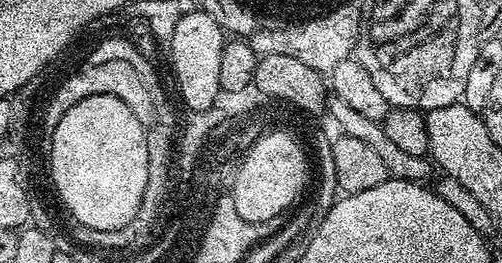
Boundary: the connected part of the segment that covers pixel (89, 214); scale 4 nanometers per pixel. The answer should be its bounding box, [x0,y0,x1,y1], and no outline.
[52,96,148,226]

